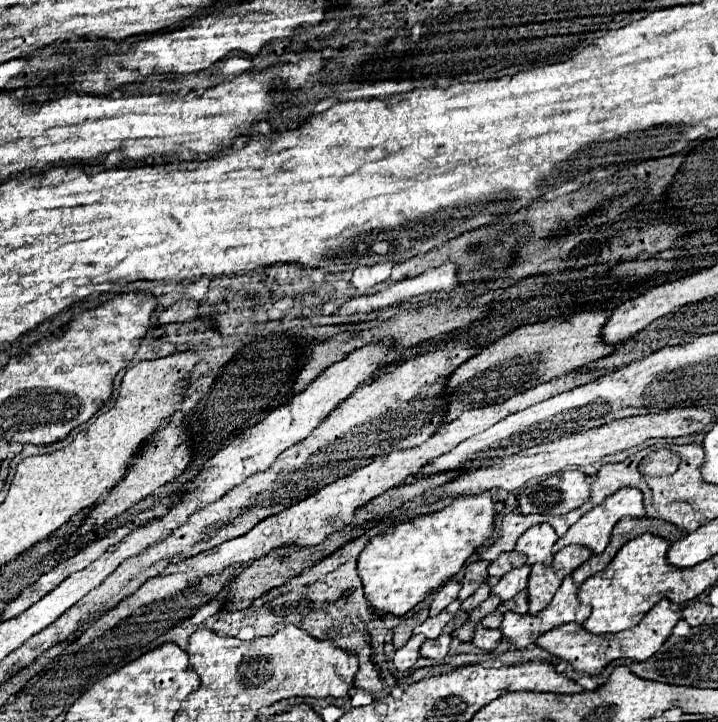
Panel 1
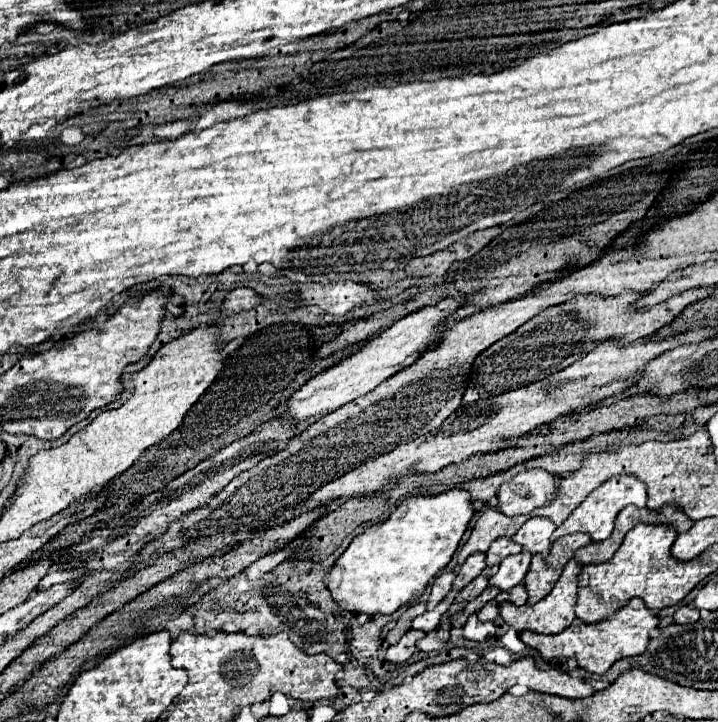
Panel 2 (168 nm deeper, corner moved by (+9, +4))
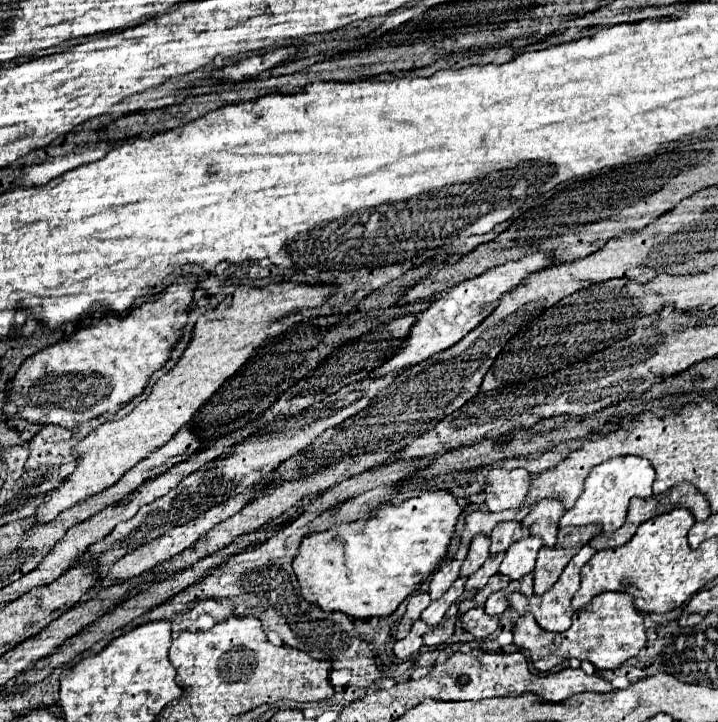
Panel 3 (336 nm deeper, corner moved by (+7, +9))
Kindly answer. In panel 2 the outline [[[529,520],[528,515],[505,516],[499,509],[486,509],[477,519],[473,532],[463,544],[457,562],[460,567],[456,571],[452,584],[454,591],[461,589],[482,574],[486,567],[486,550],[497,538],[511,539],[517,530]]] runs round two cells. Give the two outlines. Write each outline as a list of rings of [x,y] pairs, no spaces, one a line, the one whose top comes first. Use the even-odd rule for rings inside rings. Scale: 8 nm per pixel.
[[[486,509],[477,519],[473,532],[463,544],[457,562],[463,564],[468,556],[477,552],[486,553],[497,538],[511,539],[517,530],[529,520],[528,515],[505,516],[499,509]]]
[[[477,552],[467,557],[467,560],[460,564],[458,571],[456,571],[455,581],[452,584],[454,591],[461,591],[461,589],[469,582],[482,574],[486,567],[486,553]]]

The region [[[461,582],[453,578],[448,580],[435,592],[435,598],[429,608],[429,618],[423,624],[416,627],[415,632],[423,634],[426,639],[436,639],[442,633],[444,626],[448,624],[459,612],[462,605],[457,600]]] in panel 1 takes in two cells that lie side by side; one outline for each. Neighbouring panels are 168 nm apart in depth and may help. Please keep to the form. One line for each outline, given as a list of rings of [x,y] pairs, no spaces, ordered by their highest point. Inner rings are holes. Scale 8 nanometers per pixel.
[[[453,578],[448,580],[435,592],[435,598],[429,608],[429,617],[438,616],[451,602],[457,599],[461,590],[461,582]]]
[[[454,600],[451,602],[442,613],[438,616],[429,617],[423,624],[416,627],[415,632],[423,634],[426,639],[436,639],[442,633],[444,626],[448,624],[459,612],[462,605],[461,600]]]

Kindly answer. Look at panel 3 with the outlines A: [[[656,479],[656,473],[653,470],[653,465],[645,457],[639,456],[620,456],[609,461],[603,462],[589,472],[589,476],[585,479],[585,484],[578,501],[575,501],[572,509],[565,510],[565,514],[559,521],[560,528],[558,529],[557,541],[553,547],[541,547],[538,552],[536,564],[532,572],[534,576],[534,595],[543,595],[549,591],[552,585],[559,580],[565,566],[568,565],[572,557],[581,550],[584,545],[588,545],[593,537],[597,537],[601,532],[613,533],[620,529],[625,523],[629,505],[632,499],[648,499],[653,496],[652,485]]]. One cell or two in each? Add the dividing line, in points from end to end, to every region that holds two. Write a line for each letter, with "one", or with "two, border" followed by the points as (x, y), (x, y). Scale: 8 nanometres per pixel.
A: two, border (560, 527), (599, 523), (603, 531)

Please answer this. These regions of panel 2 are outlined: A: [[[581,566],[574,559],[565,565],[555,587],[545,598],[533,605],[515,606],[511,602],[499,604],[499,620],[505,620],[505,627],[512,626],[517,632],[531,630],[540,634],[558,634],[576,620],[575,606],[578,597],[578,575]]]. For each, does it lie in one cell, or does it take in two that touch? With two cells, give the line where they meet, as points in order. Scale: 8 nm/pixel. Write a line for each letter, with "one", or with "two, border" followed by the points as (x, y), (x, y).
A: one

